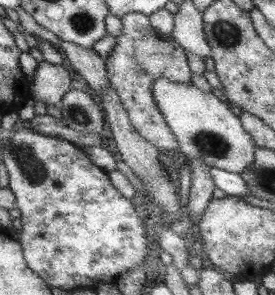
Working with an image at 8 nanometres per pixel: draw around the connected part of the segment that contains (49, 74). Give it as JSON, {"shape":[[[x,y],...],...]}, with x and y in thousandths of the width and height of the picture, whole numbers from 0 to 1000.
{"shape":[[[164,200],[124,261],[113,325],[171,356],[225,356],[233,332],[262,302],[255,234]]]}

